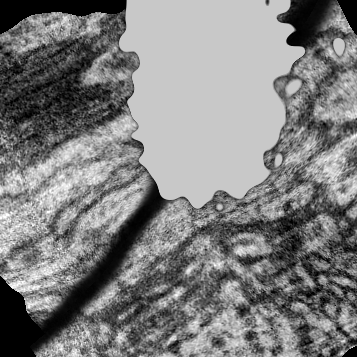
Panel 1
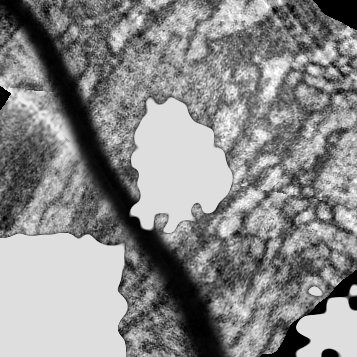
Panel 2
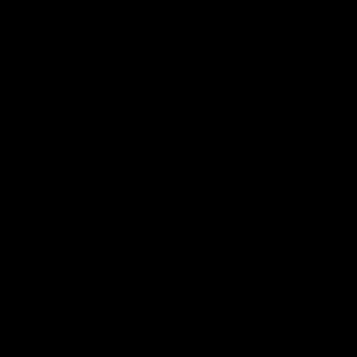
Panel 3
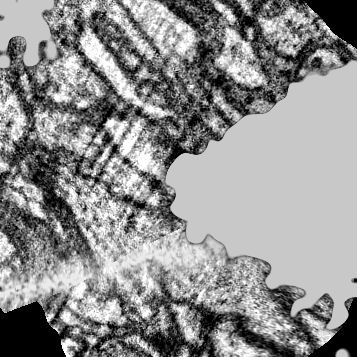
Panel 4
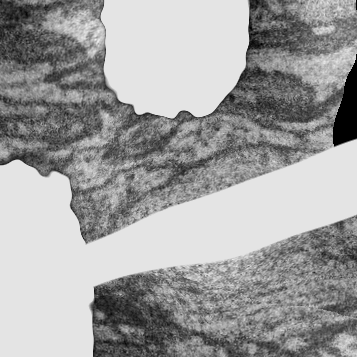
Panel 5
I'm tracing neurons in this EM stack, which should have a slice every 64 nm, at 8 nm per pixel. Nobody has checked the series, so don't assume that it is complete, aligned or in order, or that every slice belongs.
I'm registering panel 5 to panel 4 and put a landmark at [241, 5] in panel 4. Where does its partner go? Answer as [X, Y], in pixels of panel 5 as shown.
[62, 2]

